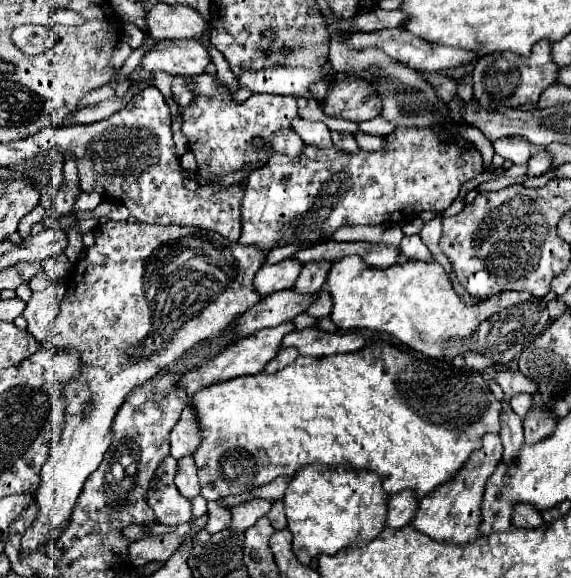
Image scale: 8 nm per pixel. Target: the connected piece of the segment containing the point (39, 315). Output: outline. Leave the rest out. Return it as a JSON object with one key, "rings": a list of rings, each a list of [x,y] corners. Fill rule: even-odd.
{"rings":[[[55,283],[41,293],[33,293],[31,301],[27,303],[23,317],[27,319],[27,331],[41,343],[45,349],[53,349],[51,329],[55,323],[55,315],[59,311],[59,303],[65,295],[65,283]]]}

